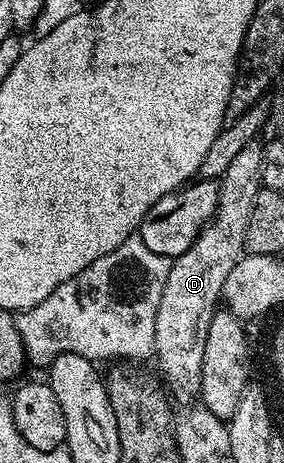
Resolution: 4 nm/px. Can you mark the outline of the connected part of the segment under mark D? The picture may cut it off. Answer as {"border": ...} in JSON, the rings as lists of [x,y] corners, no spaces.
{"border":[[[253,142],[234,157],[230,166],[226,166],[218,184],[216,215],[200,231],[190,250],[172,260],[166,286],[162,286],[162,302],[158,302],[158,318],[154,318],[154,360],[160,363],[163,383],[168,383],[180,396],[199,397],[202,354],[206,354],[206,330],[213,312],[221,303],[230,270],[234,270],[241,256],[245,255],[246,222],[262,187],[263,157],[263,147]]]}

